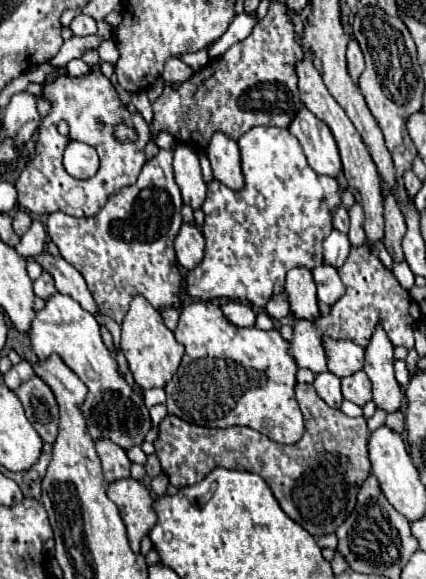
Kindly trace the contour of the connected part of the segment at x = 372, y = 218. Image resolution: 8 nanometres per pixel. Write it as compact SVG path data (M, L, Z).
M301 60L301 64L297 64L297 76L299 76L299 92L301 92L301 100L303 100L305 108L311 110L319 120L323 120L335 136L335 142L337 142L337 148L341 154L341 162L343 162L345 178L347 178L349 186L353 186L361 196L361 204L363 204L363 212L365 212L367 240L377 242L377 240L381 240L381 176L377 172L377 166L371 160L371 154L361 140L361 134L355 130L355 126L349 120L349 116L345 114L345 110L329 94L321 74L311 64L311 60Z

